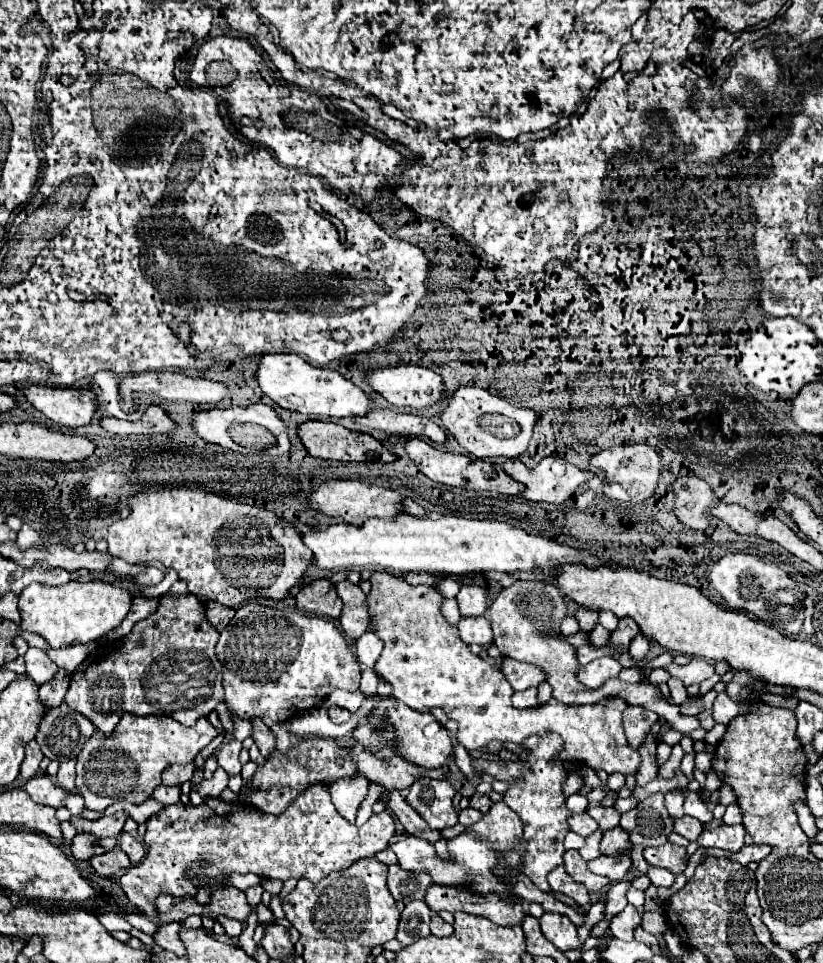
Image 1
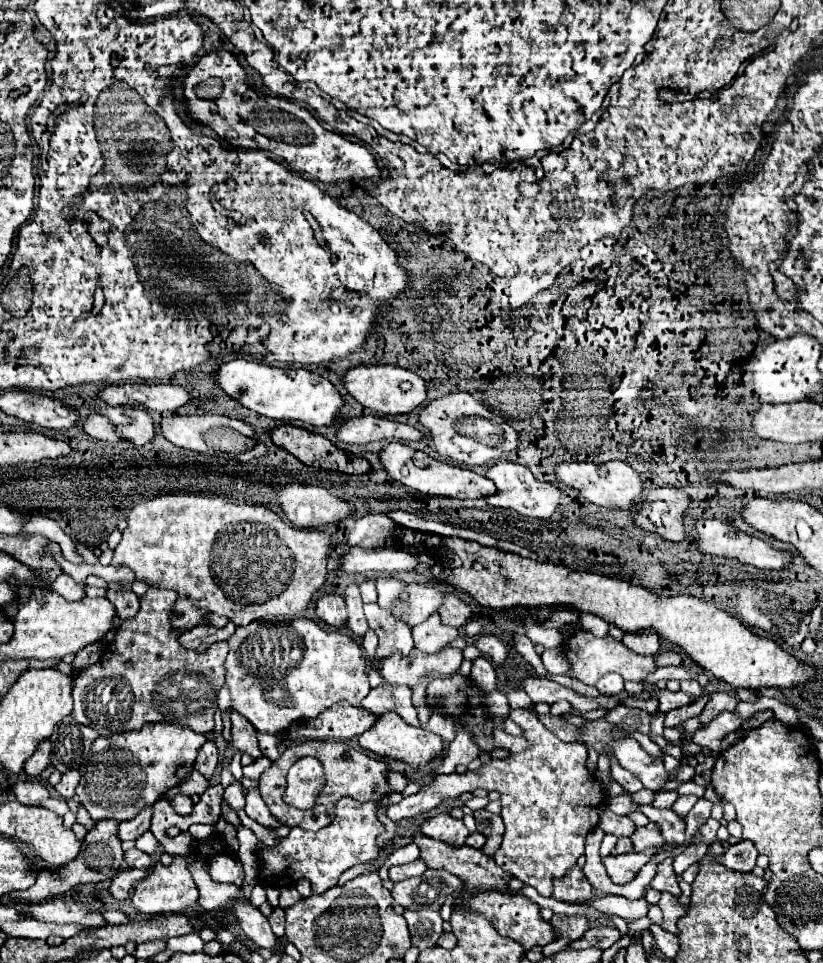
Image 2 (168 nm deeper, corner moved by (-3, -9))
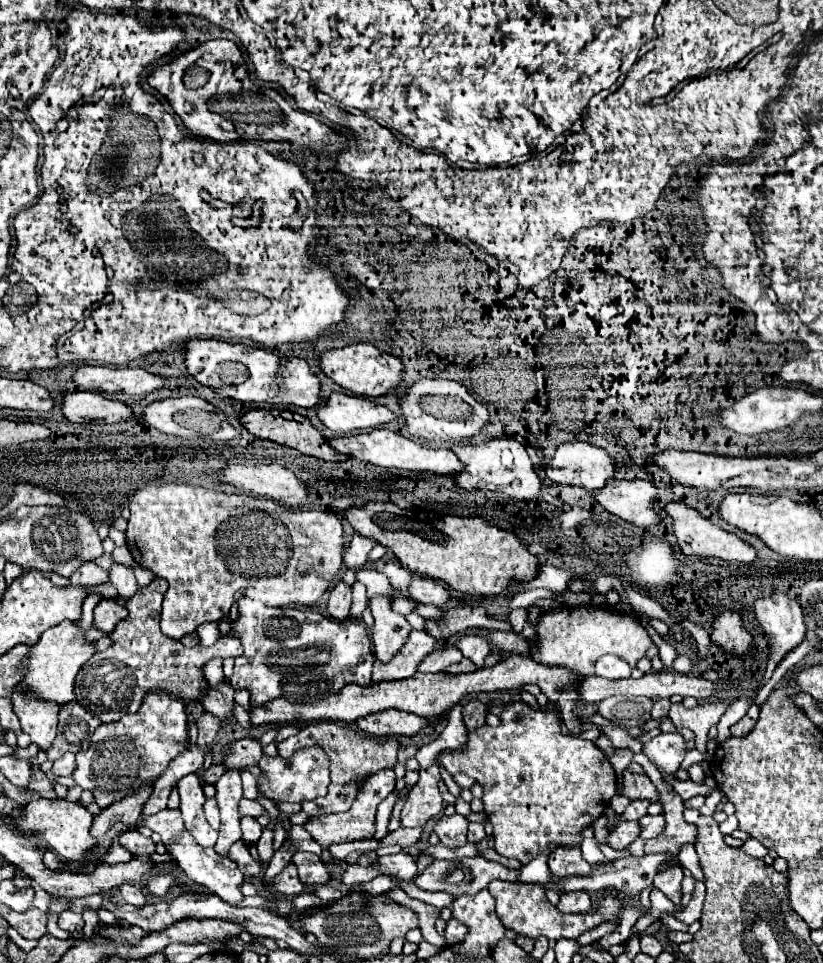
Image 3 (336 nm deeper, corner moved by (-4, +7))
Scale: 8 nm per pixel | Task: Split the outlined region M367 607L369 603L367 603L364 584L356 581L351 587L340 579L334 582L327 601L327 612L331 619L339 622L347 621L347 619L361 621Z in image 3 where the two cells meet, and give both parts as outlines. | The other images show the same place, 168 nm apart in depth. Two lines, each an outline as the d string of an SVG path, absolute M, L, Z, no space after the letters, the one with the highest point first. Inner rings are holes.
M340 579L334 582L334 587L332 587L327 601L327 612L330 614L331 619L339 622L351 619L352 592L352 587Z
M356 581L352 586L352 590L350 617L351 619L356 619L356 621L361 621L365 608L369 607L366 587L360 581Z

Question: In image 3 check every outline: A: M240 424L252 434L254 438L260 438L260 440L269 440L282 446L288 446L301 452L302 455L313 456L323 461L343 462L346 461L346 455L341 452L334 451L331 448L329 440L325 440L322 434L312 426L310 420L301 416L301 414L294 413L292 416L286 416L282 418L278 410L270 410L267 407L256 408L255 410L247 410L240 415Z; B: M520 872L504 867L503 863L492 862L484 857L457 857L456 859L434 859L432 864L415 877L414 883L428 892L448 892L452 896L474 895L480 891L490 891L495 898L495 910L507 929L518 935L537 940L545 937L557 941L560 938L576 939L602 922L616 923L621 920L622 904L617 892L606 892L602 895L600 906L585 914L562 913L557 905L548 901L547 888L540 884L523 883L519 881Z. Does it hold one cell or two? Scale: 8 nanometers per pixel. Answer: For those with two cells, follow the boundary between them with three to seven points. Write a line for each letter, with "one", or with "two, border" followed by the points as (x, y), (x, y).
A: one
B: two, border (519, 882), (495, 879), (487, 889)

